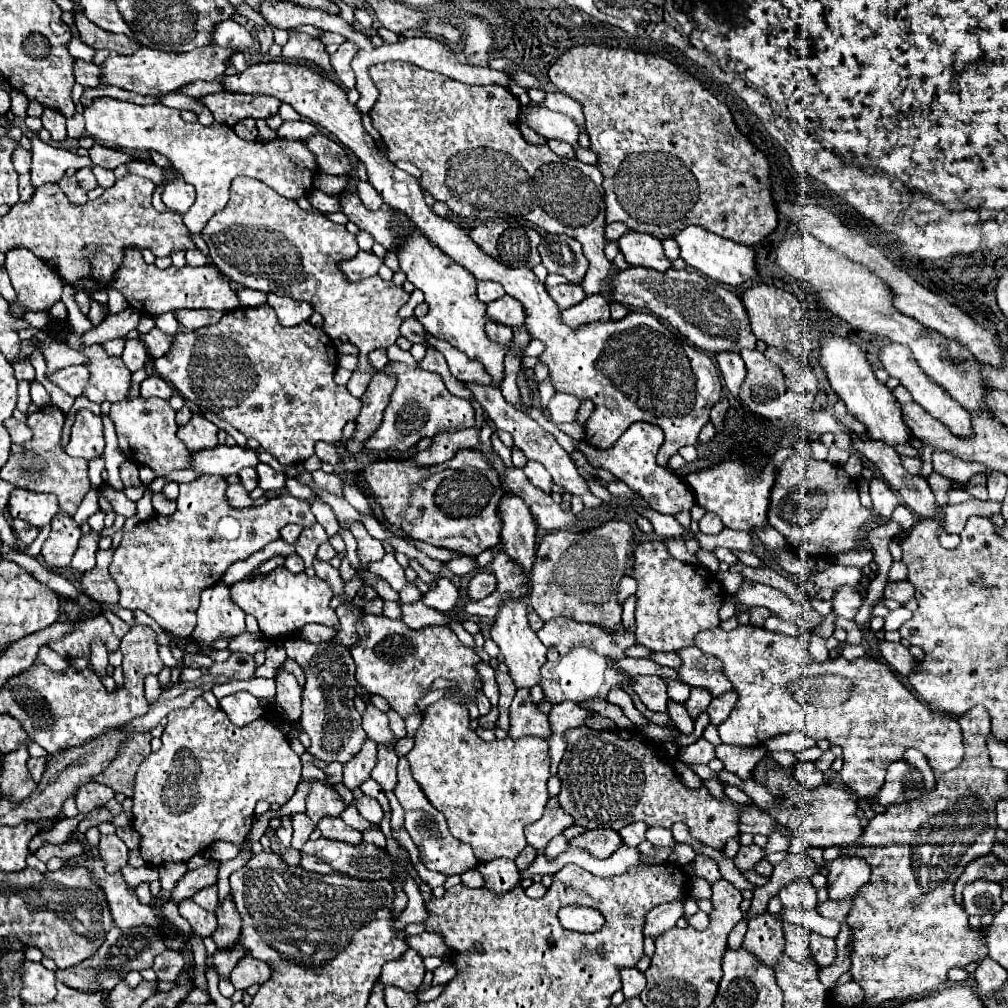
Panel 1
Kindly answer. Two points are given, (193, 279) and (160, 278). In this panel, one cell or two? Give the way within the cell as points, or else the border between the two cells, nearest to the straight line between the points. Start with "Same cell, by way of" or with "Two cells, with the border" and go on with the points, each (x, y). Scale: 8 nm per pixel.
Same cell, by way of (192, 278)

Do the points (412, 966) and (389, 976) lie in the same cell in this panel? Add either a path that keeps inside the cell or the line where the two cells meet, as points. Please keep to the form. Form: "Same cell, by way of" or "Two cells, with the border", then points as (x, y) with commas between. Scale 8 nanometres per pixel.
Same cell, by way of (397, 971)

